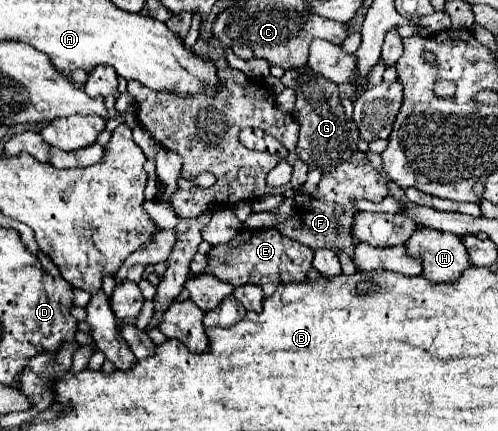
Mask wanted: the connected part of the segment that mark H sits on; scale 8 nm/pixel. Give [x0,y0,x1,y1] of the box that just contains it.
[404,228,472,284]

